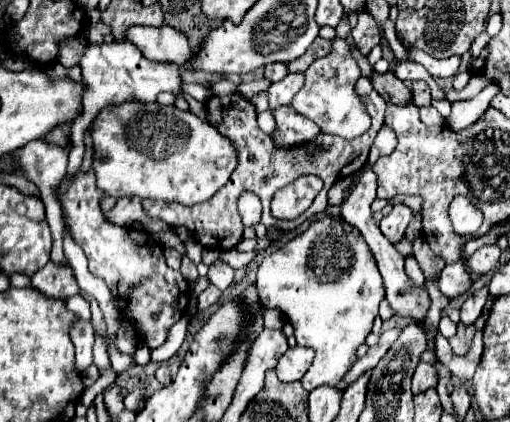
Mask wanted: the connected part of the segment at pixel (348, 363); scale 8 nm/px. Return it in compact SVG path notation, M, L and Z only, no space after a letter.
M329 218L311 224L307 232L265 256L257 272L261 304L281 308L295 326L297 344L315 350L315 360L301 378L305 390L329 382L339 384L345 378L357 360L357 348L373 328L379 302L385 298L383 280L369 246L363 240L359 244L325 244L329 224Z

